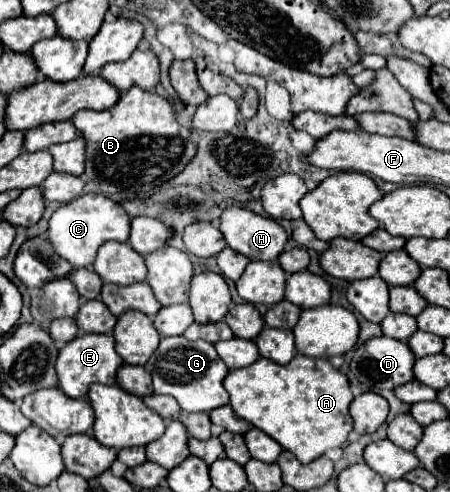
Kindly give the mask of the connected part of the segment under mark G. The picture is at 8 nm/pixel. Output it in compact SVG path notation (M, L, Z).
M165 337L145 369L153 377L153 389L159 395L171 395L187 413L211 411L229 403L229 393L223 389L223 379L229 373L219 359L215 347L207 341L187 341L185 337Z

